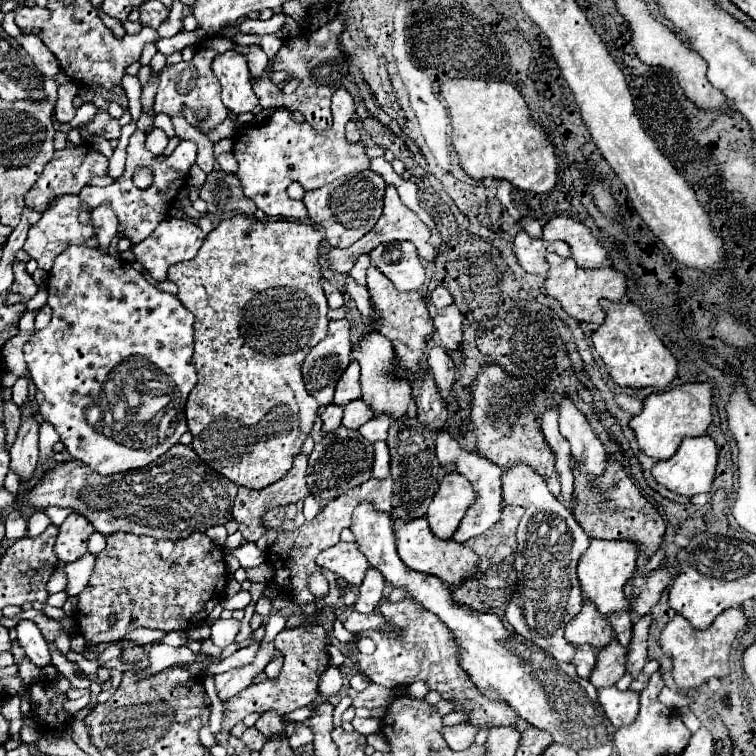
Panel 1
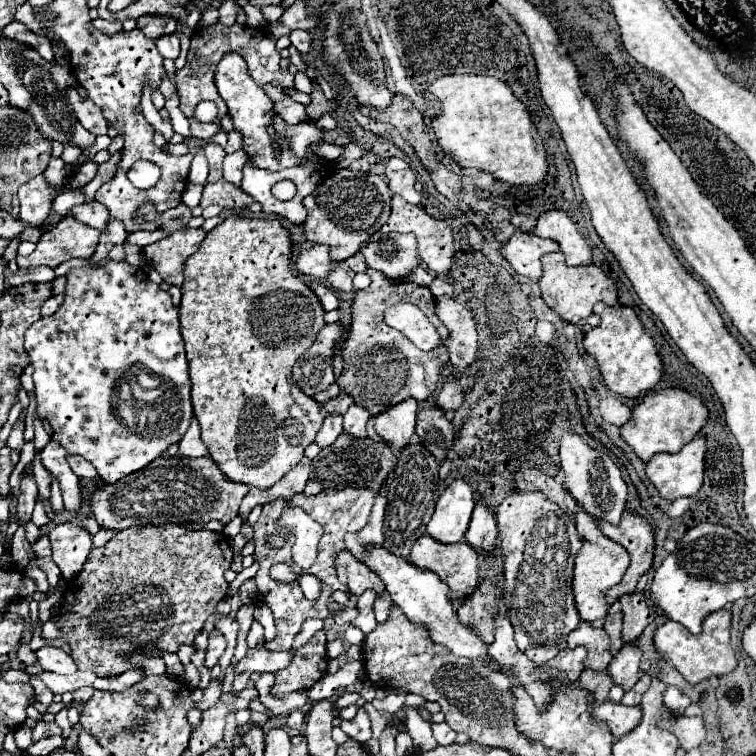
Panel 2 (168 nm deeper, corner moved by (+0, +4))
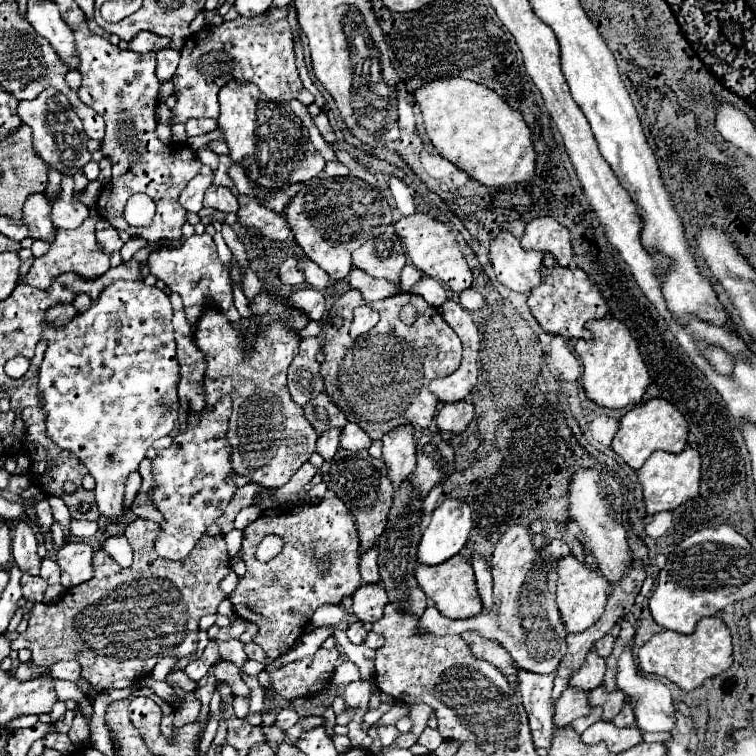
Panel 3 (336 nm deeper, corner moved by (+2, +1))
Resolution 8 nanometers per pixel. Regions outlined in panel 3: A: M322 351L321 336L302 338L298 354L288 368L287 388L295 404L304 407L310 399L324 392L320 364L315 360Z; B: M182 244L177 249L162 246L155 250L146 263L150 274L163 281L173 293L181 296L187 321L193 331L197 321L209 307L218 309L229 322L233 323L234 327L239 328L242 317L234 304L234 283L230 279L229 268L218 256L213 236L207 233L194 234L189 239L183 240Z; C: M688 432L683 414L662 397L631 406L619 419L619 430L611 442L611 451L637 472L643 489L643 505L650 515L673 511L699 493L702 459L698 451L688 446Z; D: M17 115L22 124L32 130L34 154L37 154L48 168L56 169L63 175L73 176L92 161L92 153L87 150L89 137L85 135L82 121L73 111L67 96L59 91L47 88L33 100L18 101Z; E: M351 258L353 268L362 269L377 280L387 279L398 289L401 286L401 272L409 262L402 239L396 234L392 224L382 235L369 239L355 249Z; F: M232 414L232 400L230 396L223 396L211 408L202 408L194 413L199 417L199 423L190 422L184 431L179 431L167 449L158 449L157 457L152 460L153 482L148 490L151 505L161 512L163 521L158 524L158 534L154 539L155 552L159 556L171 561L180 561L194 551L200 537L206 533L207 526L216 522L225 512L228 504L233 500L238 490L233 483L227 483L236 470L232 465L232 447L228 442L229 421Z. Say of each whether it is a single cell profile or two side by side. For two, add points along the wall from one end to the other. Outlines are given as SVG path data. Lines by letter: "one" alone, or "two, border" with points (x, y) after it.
A: one
B: one
C: two, border (687, 446), (675, 453), (660, 449), (654, 451), (636, 471)
D: one
E: one
F: one

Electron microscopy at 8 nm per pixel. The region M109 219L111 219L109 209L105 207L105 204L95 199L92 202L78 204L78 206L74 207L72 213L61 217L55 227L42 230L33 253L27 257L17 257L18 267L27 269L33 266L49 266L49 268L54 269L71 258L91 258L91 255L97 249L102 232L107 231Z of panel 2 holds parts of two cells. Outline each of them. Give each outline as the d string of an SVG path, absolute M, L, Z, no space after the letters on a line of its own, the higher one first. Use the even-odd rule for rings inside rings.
M93 199L92 202L78 204L73 209L72 214L81 223L87 224L92 228L98 228L101 232L106 232L111 219L109 209L105 204Z
M69 213L61 217L55 227L42 230L39 242L36 243L33 253L27 257L18 256L16 262L20 269L27 269L33 266L49 266L49 268L54 269L71 258L88 259L91 258L91 255L97 249L101 234L102 232L98 228L92 228L87 226L87 224L81 223L72 213Z

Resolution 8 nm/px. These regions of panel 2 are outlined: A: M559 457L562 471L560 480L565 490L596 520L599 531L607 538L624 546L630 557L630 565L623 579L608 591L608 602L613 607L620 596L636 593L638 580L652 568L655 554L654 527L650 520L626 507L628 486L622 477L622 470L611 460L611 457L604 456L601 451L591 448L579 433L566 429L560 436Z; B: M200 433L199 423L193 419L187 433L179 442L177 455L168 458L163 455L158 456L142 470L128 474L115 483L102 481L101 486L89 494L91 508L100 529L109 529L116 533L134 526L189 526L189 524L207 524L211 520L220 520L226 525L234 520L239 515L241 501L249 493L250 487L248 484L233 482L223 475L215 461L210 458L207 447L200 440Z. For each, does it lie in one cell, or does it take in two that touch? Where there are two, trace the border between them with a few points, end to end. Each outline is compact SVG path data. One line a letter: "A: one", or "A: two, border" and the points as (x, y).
A: two, border (626, 507), (620, 513), (617, 522), (611, 522), (607, 519), (598, 519), (596, 521)
B: two, border (177, 454), (187, 456), (205, 455), (209, 457)

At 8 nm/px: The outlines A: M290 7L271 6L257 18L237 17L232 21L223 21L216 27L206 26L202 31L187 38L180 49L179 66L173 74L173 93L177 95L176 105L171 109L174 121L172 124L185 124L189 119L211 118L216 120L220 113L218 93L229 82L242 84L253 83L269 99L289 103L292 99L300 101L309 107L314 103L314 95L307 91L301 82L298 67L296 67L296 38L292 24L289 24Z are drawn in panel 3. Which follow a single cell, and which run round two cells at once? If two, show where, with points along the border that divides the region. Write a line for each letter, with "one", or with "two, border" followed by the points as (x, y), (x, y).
A: one

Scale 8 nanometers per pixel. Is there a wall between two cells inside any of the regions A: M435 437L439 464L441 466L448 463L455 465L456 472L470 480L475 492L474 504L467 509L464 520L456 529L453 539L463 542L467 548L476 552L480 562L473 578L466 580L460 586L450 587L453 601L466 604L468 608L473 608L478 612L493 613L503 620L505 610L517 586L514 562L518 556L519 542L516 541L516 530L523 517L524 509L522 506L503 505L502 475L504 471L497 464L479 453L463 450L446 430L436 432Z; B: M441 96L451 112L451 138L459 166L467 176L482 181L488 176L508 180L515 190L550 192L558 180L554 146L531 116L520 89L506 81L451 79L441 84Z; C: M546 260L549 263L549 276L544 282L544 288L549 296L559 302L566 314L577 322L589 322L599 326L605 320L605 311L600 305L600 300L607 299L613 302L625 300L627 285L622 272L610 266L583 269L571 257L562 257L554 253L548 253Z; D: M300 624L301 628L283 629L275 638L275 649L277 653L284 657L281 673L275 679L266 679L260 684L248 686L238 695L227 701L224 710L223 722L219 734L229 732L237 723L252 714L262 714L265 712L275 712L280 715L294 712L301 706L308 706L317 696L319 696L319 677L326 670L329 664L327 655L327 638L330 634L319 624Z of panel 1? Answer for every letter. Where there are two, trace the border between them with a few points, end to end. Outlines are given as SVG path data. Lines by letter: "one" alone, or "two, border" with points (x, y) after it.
A: two, border (503, 505), (498, 521), (493, 527), (463, 542)
B: one
C: one
D: one

